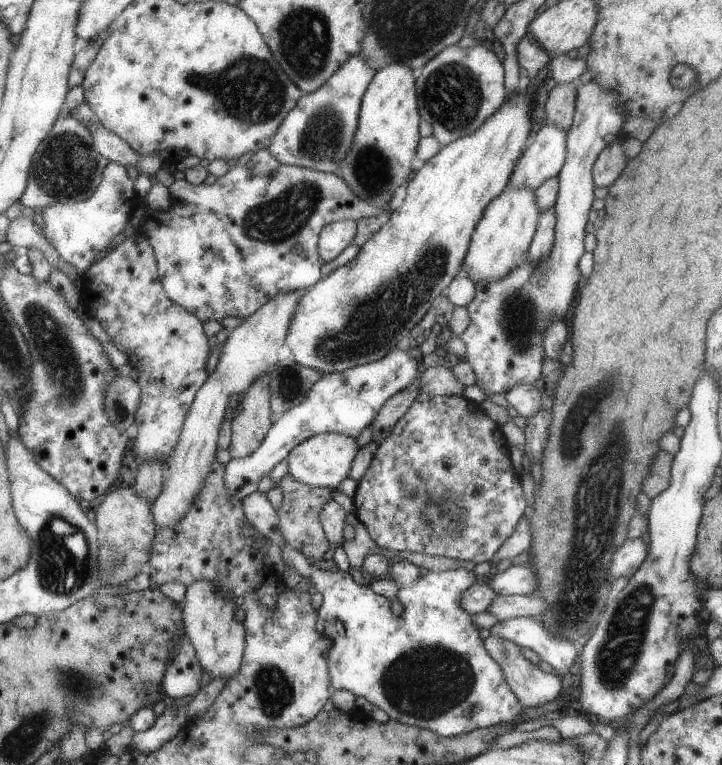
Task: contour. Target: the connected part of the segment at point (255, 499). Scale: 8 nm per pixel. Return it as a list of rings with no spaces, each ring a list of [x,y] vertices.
[[[254,491],[241,500],[245,518],[265,538],[269,538],[272,545],[281,547],[285,545],[285,540],[279,534],[277,528],[277,511],[275,511],[265,494]]]

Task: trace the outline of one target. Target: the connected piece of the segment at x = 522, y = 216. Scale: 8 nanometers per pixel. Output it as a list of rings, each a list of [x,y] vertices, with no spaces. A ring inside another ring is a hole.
[[[506,187],[496,198],[489,200],[479,222],[473,228],[469,247],[462,261],[469,280],[473,283],[477,280],[501,280],[509,270],[517,268],[525,260],[540,214],[535,198],[535,190],[531,188]]]

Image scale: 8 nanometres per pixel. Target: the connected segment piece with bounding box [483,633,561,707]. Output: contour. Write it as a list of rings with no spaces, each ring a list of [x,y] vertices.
[[[485,633],[483,647],[491,660],[499,666],[505,684],[509,686],[521,707],[543,706],[545,702],[551,702],[551,700],[555,700],[559,696],[559,692],[561,692],[561,678],[553,676],[553,674],[541,672],[535,664],[531,664],[531,662],[523,657],[520,651],[521,648],[515,642],[503,640],[499,636]]]

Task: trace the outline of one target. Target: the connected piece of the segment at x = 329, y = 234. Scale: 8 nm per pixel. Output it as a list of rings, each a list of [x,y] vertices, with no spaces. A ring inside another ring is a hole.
[[[337,220],[325,224],[318,235],[318,256],[322,263],[334,260],[351,243],[356,232],[353,220]]]

